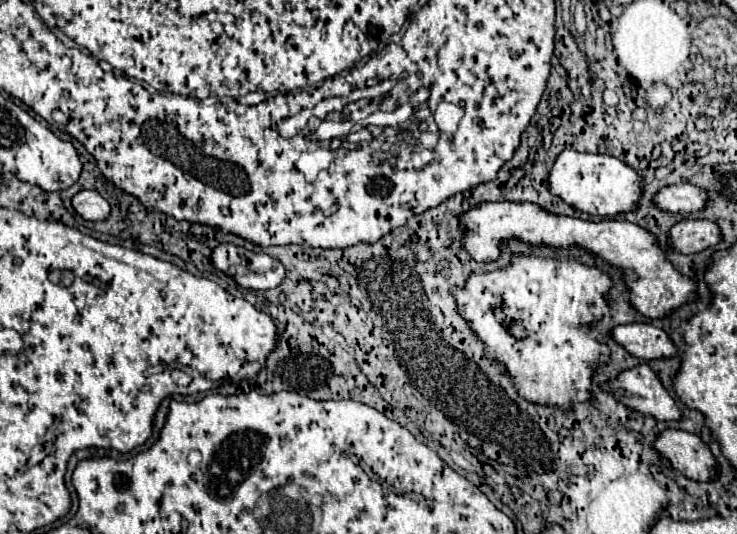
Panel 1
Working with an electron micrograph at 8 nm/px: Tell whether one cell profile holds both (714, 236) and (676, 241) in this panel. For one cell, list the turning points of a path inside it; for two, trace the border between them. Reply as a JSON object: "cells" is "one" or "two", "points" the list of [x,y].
{"cells":"one","points":[[706,234]]}

